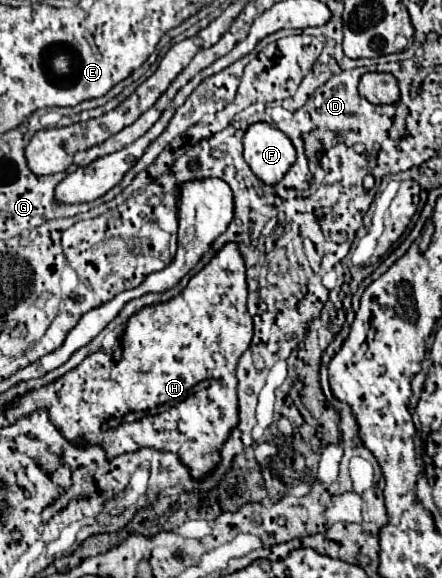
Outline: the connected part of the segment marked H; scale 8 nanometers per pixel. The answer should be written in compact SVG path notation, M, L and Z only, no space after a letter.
M228 243L224 245L224 249L220 253L216 253L212 257L212 261L190 279L190 283L186 285L186 289L170 299L164 305L152 305L146 307L142 311L138 311L136 315L132 315L122 331L120 337L120 361L114 359L114 351L112 353L94 353L90 357L86 357L76 369L72 369L70 373L66 373L64 377L56 379L54 383L42 387L40 391L32 391L26 395L26 415L34 413L34 409L46 409L50 413L50 421L54 421L54 425L60 427L60 433L74 443L84 443L84 445L100 445L106 451L106 459L112 461L118 455L124 453L134 453L142 447L152 447L158 451L170 451L176 453L180 457L180 461L188 467L190 477L192 479L206 479L210 475L212 469L218 467L220 461L220 449L222 449L222 441L226 441L226 437L230 435L230 429L234 429L234 425L238 425L238 399L236 399L236 363L240 359L240 355L250 347L252 341L252 317L246 311L246 297L248 297L248 289L246 289L246 273L244 273L244 259L236 247L236 243Z

